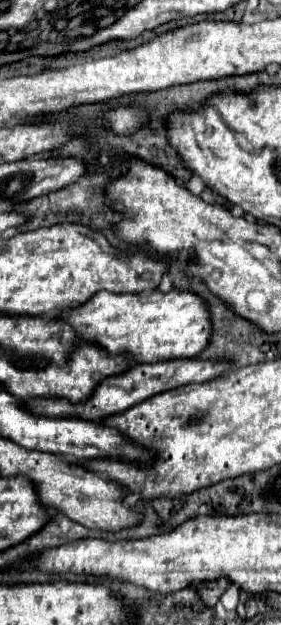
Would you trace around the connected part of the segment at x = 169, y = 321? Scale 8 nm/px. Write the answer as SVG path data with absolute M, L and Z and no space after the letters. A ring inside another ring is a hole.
M154 290L150 294L110 294L98 292L90 302L78 306L78 310L68 310L60 316L62 320L70 322L82 340L90 340L100 344L112 354L132 354L136 362L158 362L158 360L172 360L172 358L192 358L200 354L208 342L212 332L212 320L206 302L194 294L192 290L172 290L168 294Z

